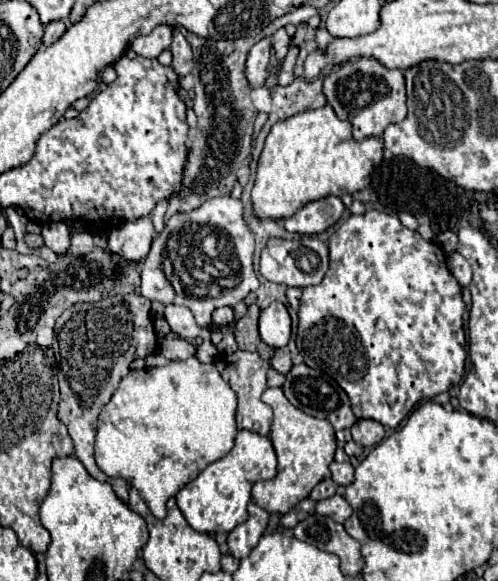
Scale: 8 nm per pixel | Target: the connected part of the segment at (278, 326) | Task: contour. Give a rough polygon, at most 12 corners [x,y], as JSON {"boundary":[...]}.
{"boundary":[[274,301],[260,313],[266,345],[286,347],[292,321],[284,303]]}

